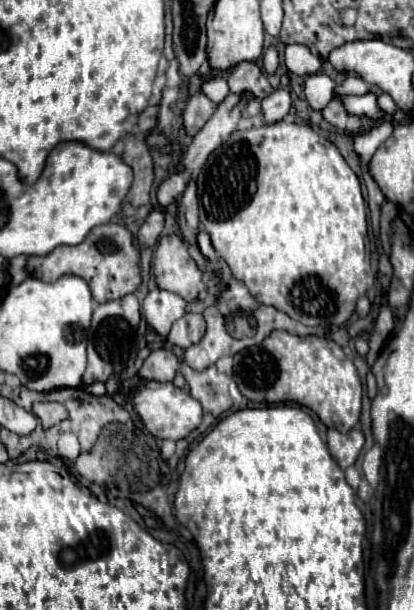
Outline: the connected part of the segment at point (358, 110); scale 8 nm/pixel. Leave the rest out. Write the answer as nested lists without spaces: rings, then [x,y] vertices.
[[[370,90],[362,96],[344,96],[344,94],[334,94],[334,98],[342,100],[346,112],[356,118],[368,118],[372,122],[384,120],[386,112],[378,106],[378,92]]]

